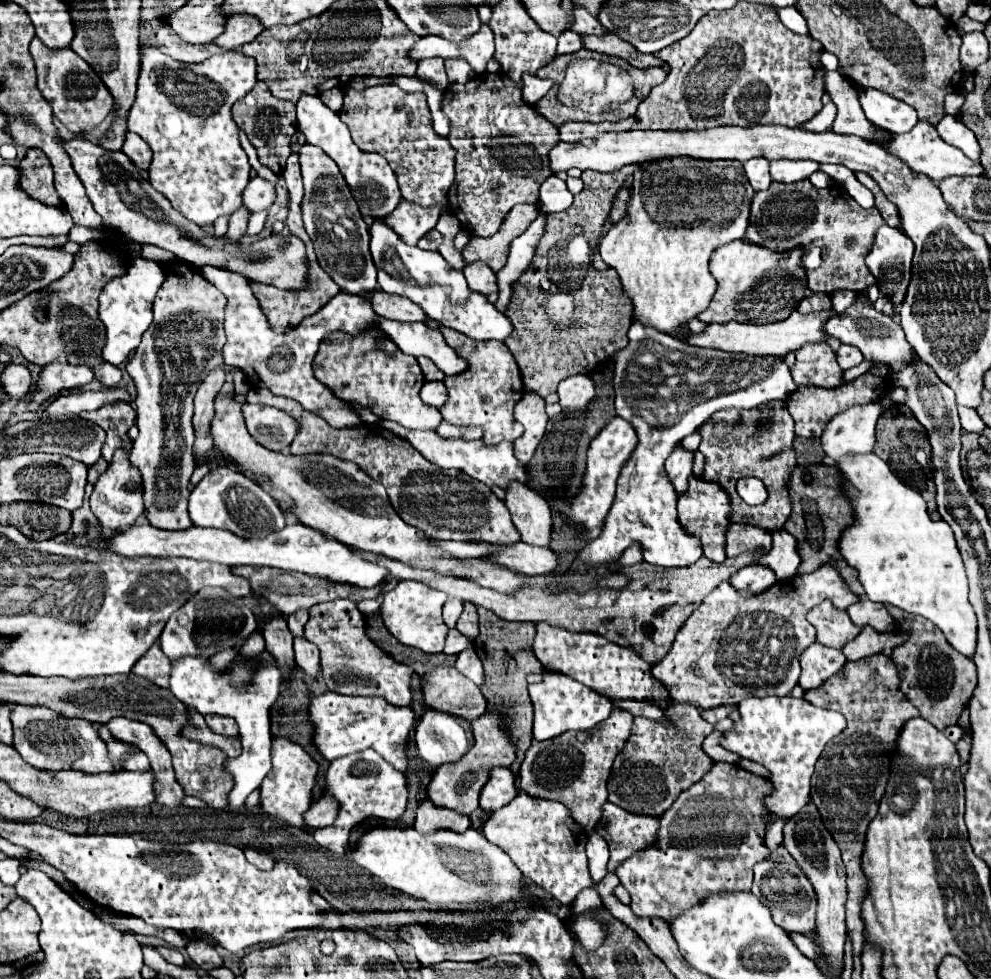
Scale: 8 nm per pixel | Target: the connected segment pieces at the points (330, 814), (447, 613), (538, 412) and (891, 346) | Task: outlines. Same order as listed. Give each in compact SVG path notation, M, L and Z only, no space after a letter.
M323 794L319 802L315 802L311 806L311 810L307 810L303 814L303 824L305 824L305 832L313 832L317 828L323 828L327 824L335 822L335 800L331 800L331 796Z
M449 598L443 606L443 620L447 624L447 628L455 628L459 614L463 612L463 602L459 598Z
M525 392L515 404L515 420L525 426L525 432L515 440L515 456L521 462L529 462L549 420L545 414L545 400L539 394Z
M857 294L855 302L843 314L829 318L823 326L823 332L831 338L837 338L841 344L859 348L865 360L877 360L877 362L889 364L889 362L911 360L911 356L915 356L913 348L907 344L903 336L903 328L897 322L893 322L889 316L883 316L881 312L877 312L863 294Z

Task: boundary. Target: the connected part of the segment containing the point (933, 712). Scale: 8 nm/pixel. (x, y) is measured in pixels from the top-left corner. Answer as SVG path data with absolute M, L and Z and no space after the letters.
M887 604L887 610L891 612L891 616L895 618L897 626L905 632L909 632L909 640L903 644L903 646L897 646L893 650L893 662L901 674L901 690L903 694L907 696L907 700L919 710L921 718L929 720L933 726L937 728L945 728L945 726L951 726L951 724L957 724L963 708L967 706L969 698L971 698L971 692L975 688L975 664L973 660L967 660L963 654L955 652L951 648L951 644L945 640L943 632L939 632L939 628L935 624L931 624L929 620L925 620L923 616L915 616L915 614L907 614L907 612L899 612L899 608L889 608Z

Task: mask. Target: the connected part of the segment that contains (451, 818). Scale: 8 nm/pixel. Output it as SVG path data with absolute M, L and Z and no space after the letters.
M425 800L417 808L415 830L423 836L429 836L437 830L451 830L451 832L465 832L471 826L467 816L459 816L447 808L435 808L429 800Z

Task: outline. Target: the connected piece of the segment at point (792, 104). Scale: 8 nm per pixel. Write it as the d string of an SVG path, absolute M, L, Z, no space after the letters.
M739 2L731 12L709 12L699 20L689 36L657 52L661 60L669 64L665 82L655 86L649 96L639 104L637 112L617 124L601 122L567 122L559 128L559 136L565 142L577 142L603 132L627 132L627 130L707 130L715 126L757 126L757 124L783 124L801 126L809 122L821 108L823 46L815 38L805 38L779 22L773 8L753 2Z

